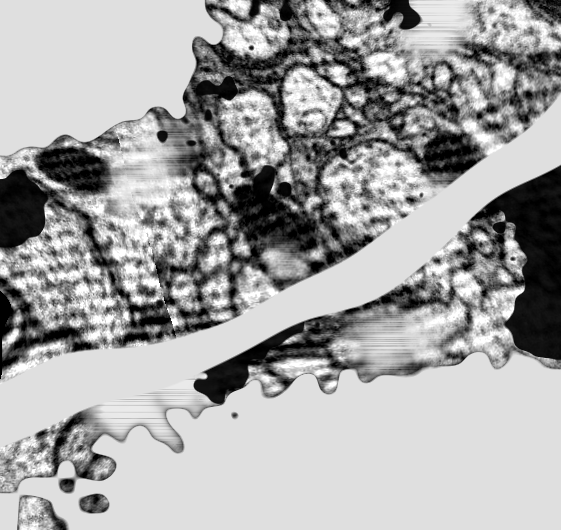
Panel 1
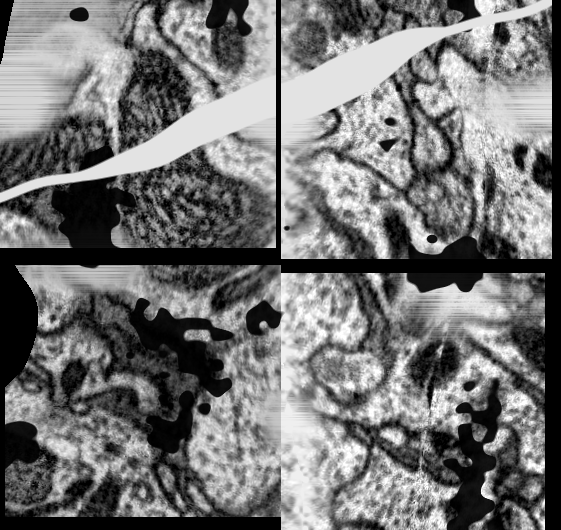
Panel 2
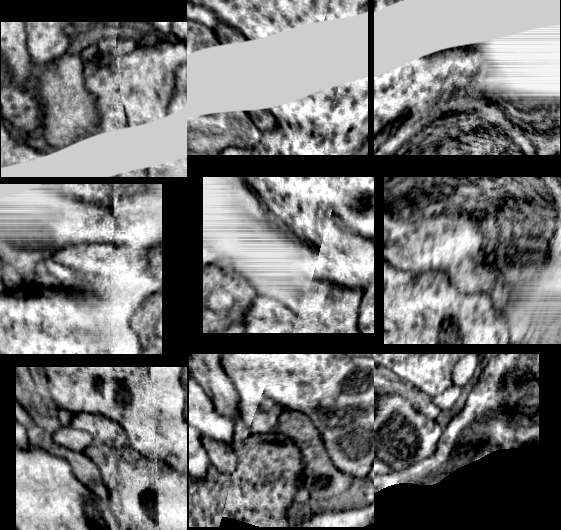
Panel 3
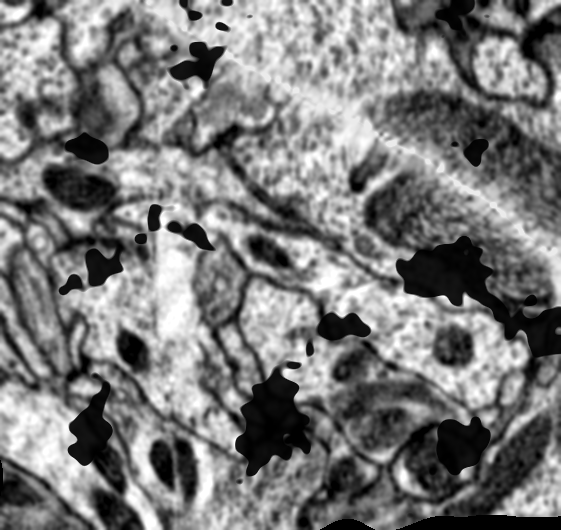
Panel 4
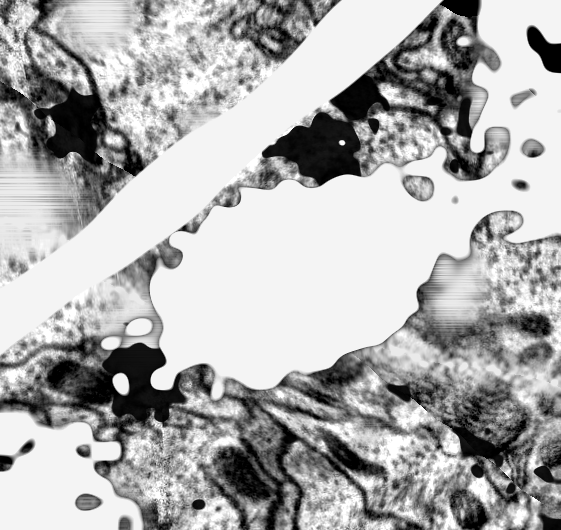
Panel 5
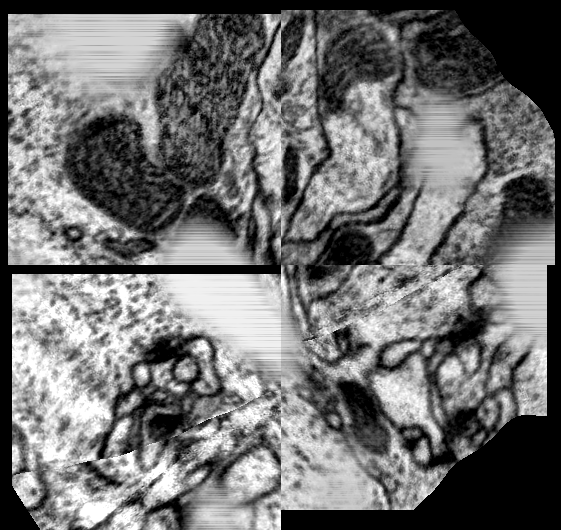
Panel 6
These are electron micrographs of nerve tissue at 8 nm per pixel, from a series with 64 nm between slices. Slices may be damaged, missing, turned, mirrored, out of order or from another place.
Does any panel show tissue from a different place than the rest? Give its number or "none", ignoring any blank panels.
1

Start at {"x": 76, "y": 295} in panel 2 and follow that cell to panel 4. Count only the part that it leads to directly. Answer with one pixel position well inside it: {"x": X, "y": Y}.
{"x": 499, "y": 65}

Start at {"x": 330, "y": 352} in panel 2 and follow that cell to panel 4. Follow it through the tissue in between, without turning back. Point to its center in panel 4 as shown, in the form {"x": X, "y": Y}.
{"x": 235, "y": 102}

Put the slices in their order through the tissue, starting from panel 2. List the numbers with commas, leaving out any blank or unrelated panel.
2, 3, 4, 5, 6

